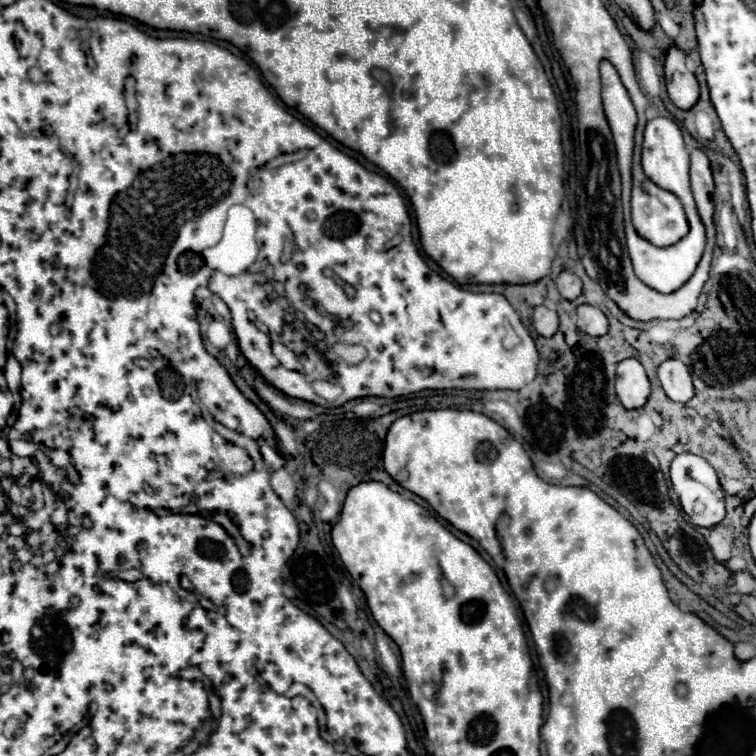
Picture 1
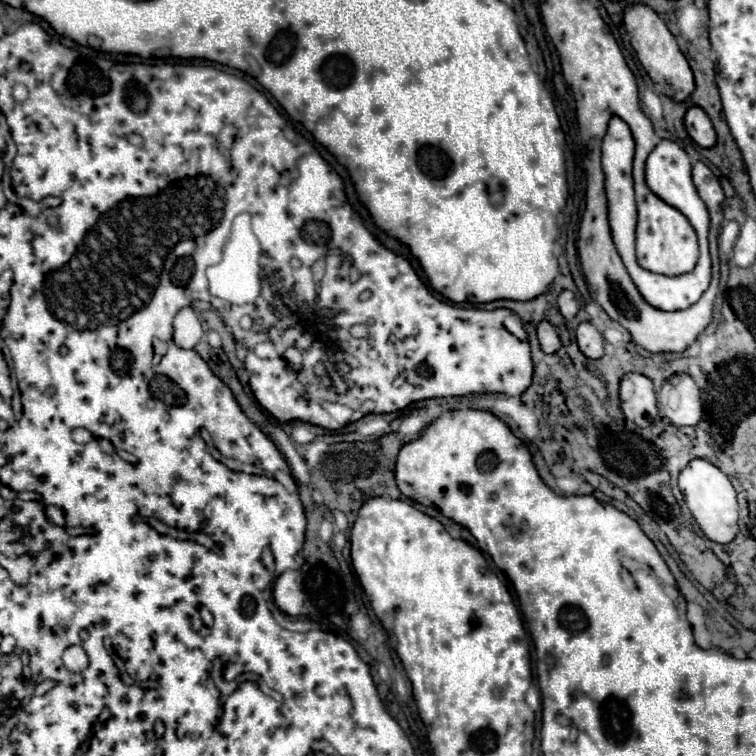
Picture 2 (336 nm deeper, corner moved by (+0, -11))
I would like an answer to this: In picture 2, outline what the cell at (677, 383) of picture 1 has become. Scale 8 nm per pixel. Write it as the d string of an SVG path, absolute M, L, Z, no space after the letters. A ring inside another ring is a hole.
M674 374L664 382L658 406L674 426L694 426L702 416L700 390L688 374Z

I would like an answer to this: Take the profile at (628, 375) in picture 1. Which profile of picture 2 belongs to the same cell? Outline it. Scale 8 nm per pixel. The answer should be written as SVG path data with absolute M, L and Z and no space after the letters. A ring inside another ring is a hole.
M624 374L620 380L620 406L626 420L644 428L656 418L656 396L650 378L642 374Z

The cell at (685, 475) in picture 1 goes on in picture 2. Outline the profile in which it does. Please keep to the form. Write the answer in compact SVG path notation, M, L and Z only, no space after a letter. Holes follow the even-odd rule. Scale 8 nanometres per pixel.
M692 460L678 476L678 488L700 530L718 544L728 544L738 534L738 502L728 476L708 460Z

